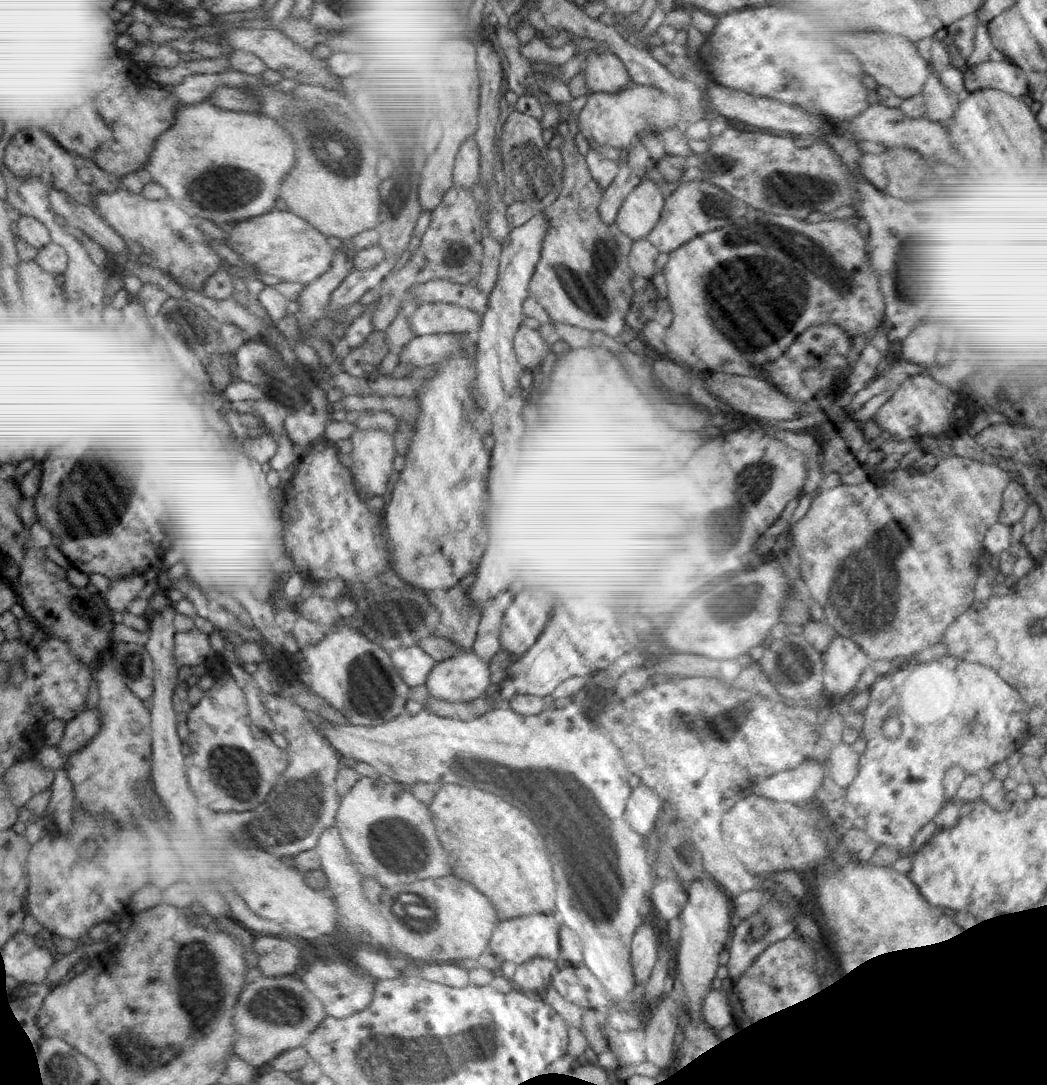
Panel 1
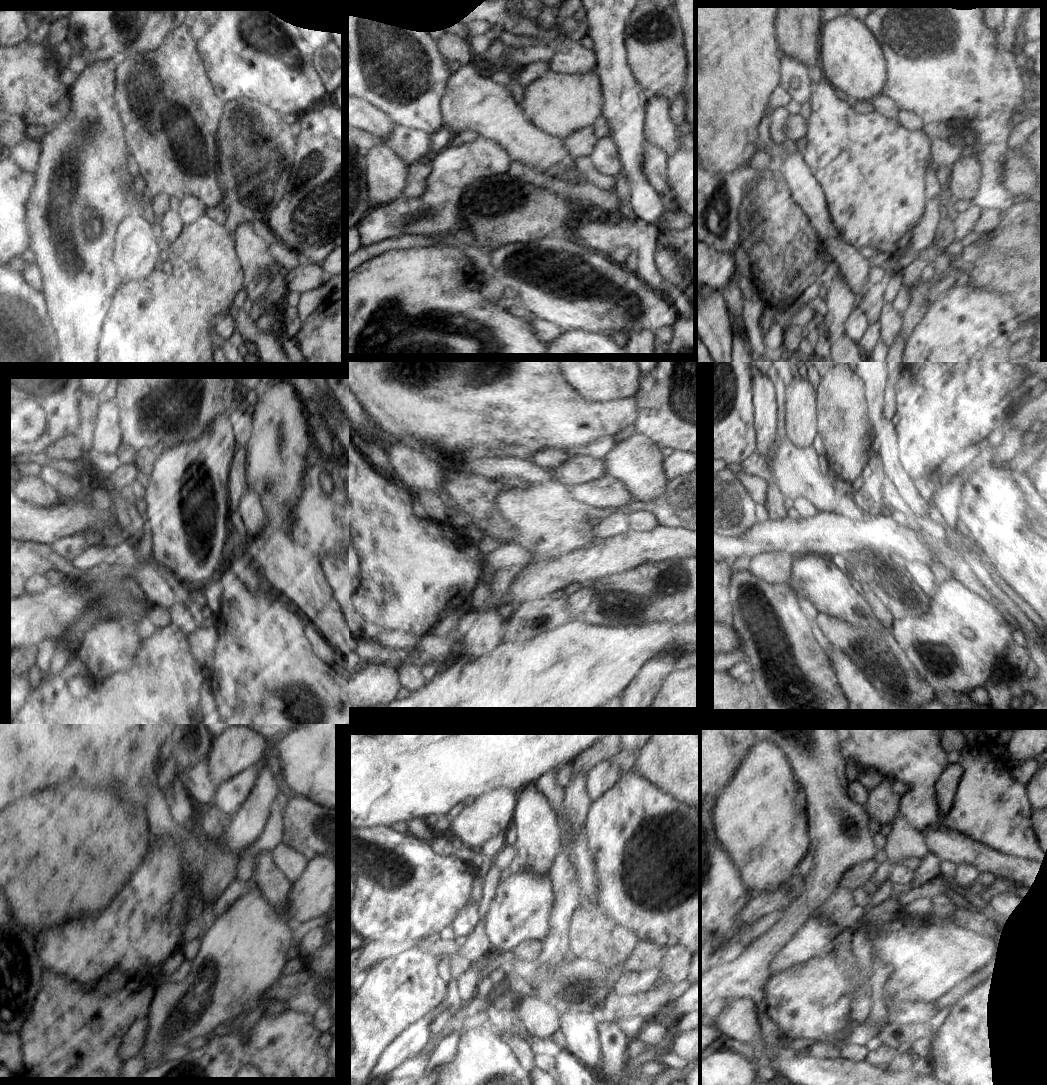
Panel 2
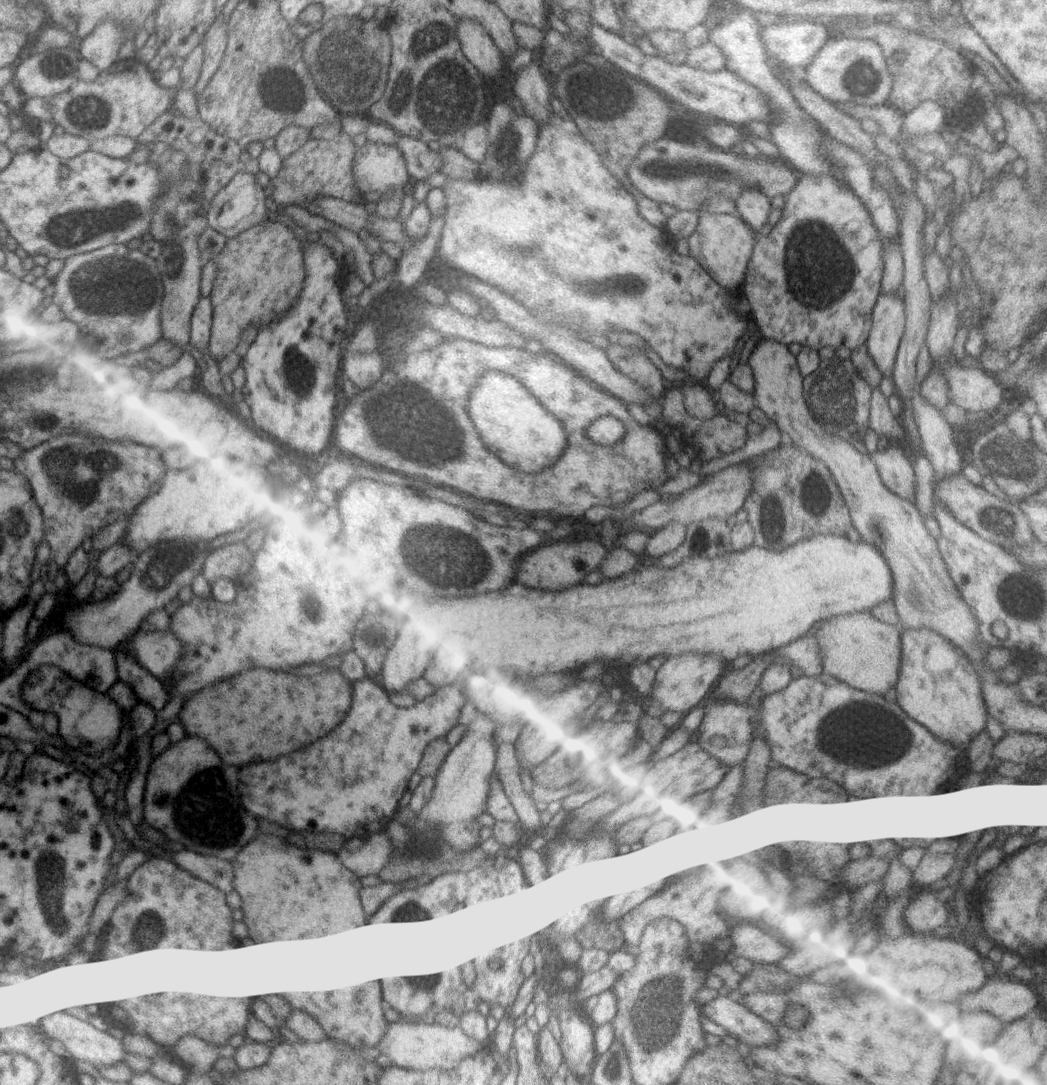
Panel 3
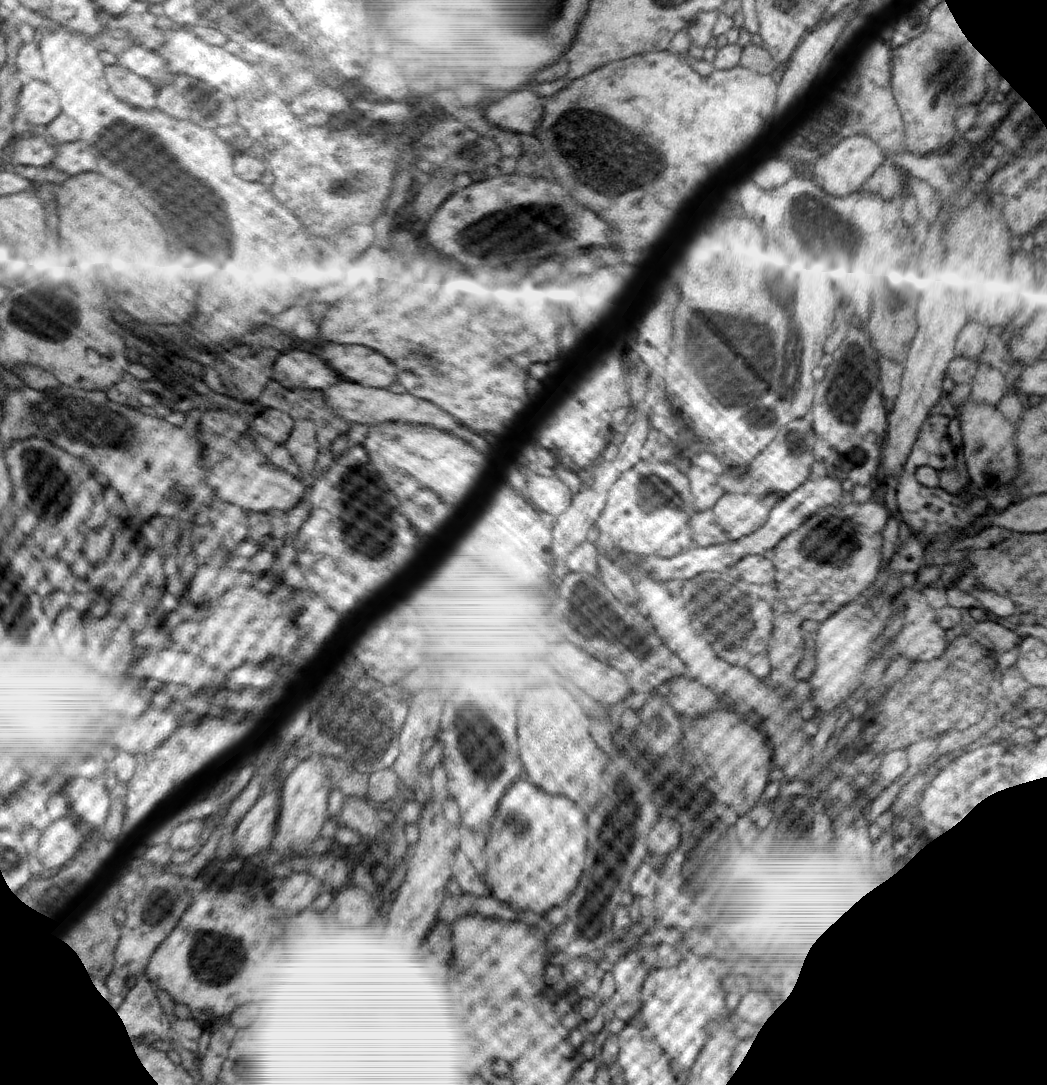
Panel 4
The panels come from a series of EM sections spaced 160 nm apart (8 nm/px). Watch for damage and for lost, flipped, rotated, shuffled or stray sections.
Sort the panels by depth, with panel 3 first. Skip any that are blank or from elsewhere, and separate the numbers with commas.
3, 2, 4, 1

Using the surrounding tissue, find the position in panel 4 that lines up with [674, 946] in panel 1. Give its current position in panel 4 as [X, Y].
[142, 56]

